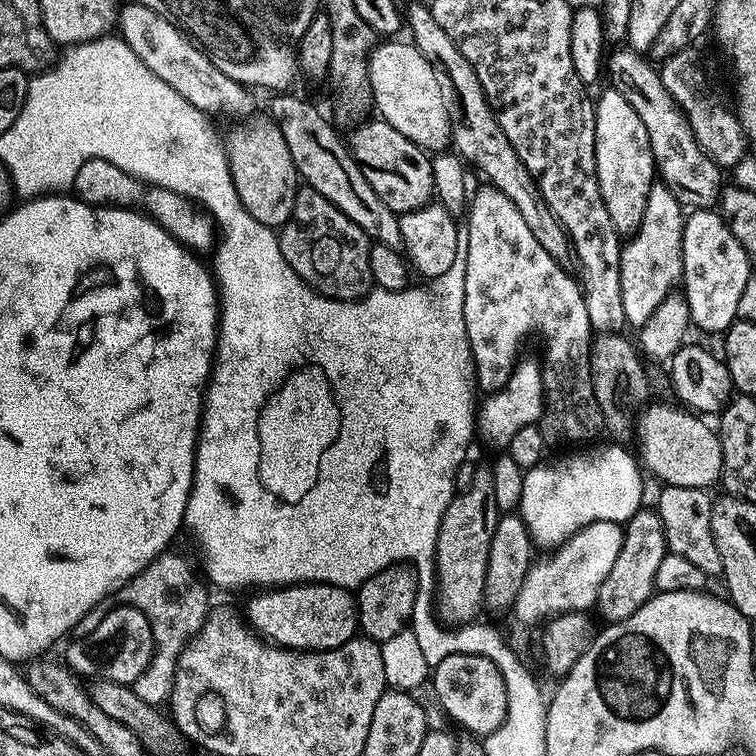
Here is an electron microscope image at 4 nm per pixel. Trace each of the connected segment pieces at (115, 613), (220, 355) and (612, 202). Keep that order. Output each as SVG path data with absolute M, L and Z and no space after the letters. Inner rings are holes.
M117 606L98 622L90 634L73 639L73 644L62 653L69 668L81 678L109 680L119 684L135 685L136 679L148 669L154 645L150 622L142 610ZM88 676L88 677L87 677Z
M239 202L224 208L224 214L220 215L215 223L221 233L224 231L224 237L222 235L219 237L214 248L214 253L216 252L214 276L218 281L218 339L216 341L214 367L206 389L204 410L200 421L200 434L196 446L196 471L192 473L192 492L188 495L188 505L184 511L184 524L187 527L192 527L193 532L200 539L205 552L208 554L209 577L207 576L207 579L209 581L212 579L220 588L232 588L238 584L248 582L260 584L256 586L287 586L289 584L305 583L333 584L343 588L346 584L344 576L367 578L378 574L382 570L397 566L411 566L421 577L423 577L422 575L431 577L434 572L436 543L438 542L438 530L442 526L442 514L446 514L446 506L450 506L453 495L457 491L456 475L459 474L460 467L464 464L464 455L468 452L468 443L472 440L472 430L474 434L474 410L470 408L468 380L464 377L463 370L460 369L460 360L456 357L456 352L452 349L447 334L444 333L443 322L436 317L436 312L428 305L427 298L420 292L412 292L413 290L395 292L394 290L373 287L372 291L363 300L332 300L328 296L321 296L309 284L305 284L302 278L298 278L296 271L285 262L277 233L273 229L262 226L262 222L258 222L258 218L251 216Z
M605 87L600 97L596 96L596 162L597 181L600 183L601 196L606 210L616 230L620 234L628 234L640 223L646 210L646 198L658 165L652 158L650 138L646 134L646 126L642 126L642 118L634 114L634 106L626 102L626 98L614 87Z

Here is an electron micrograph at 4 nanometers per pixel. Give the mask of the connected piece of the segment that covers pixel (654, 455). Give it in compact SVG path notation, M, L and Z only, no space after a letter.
M652 404L637 418L636 444L640 447L639 463L647 471L649 468L658 479L664 480L660 482L665 485L711 489L711 484L722 476L724 467L720 437L700 421L703 419L697 413L672 404Z

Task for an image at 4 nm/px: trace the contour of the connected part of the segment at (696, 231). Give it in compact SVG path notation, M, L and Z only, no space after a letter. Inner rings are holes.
M698 208L687 213L684 222L684 237L682 238L682 250L684 251L684 275L682 277L682 288L684 284L684 292L682 292L683 299L688 302L688 314L693 325L696 324L700 328L705 328L708 332L718 332L718 334L724 334L728 328L731 327L738 319L736 311L738 310L738 301L742 299L742 290L746 287L746 278L753 275L754 268L750 263L746 250L741 246L738 238L734 236L730 230L727 220L720 215L719 211L712 208Z

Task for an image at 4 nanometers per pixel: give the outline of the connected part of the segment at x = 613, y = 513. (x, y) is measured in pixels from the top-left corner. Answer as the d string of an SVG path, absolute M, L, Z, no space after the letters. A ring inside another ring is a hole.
M604 444L601 448L588 446L585 452L572 450L569 456L556 460L553 464L541 462L537 466L527 469L524 473L524 485L522 486L522 498L518 505L518 515L524 519L533 541L537 545L559 545L568 540L580 528L594 523L596 520L615 520L627 522L636 512L641 510L640 499L644 496L644 484L640 481L641 465L637 457L632 456L624 448L616 444Z

